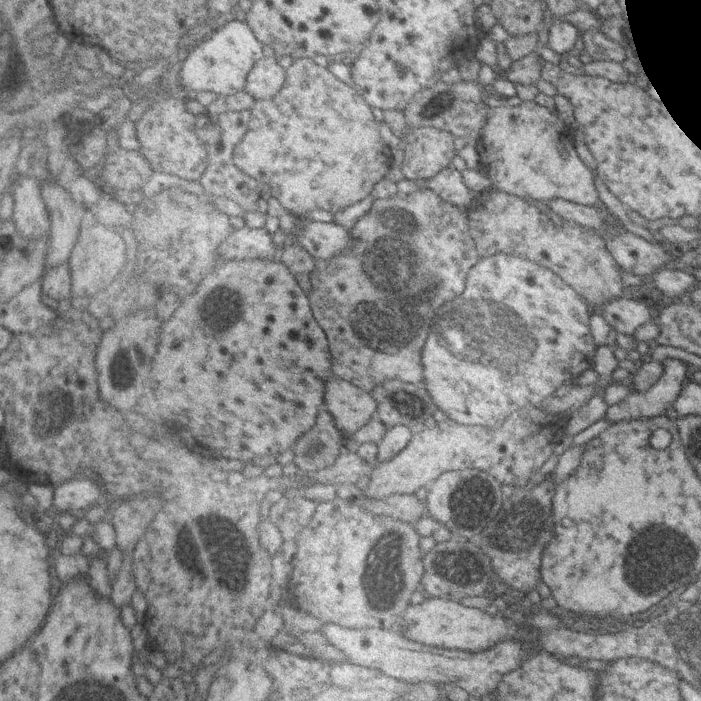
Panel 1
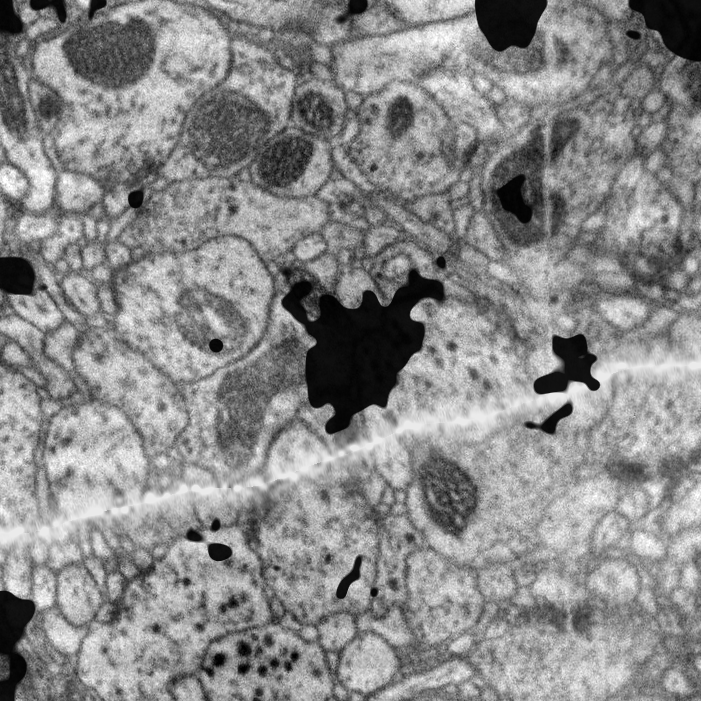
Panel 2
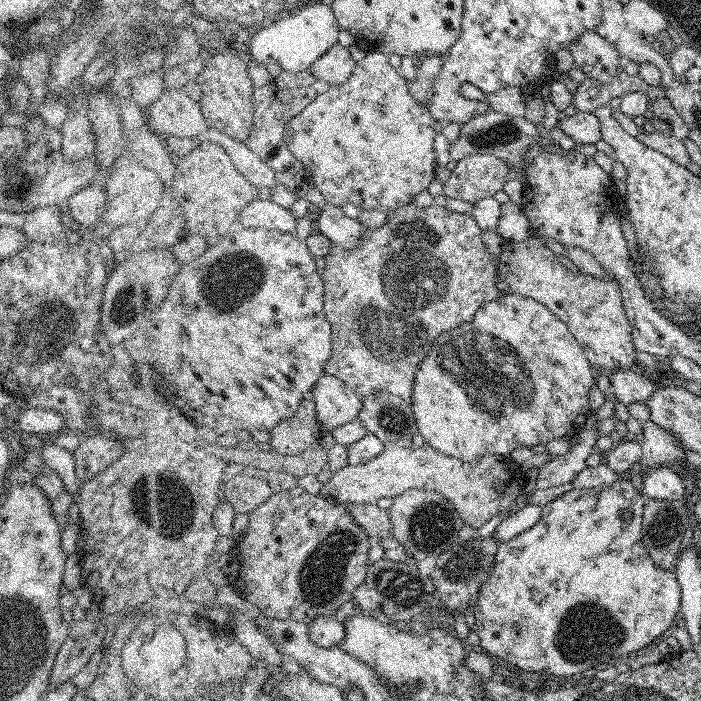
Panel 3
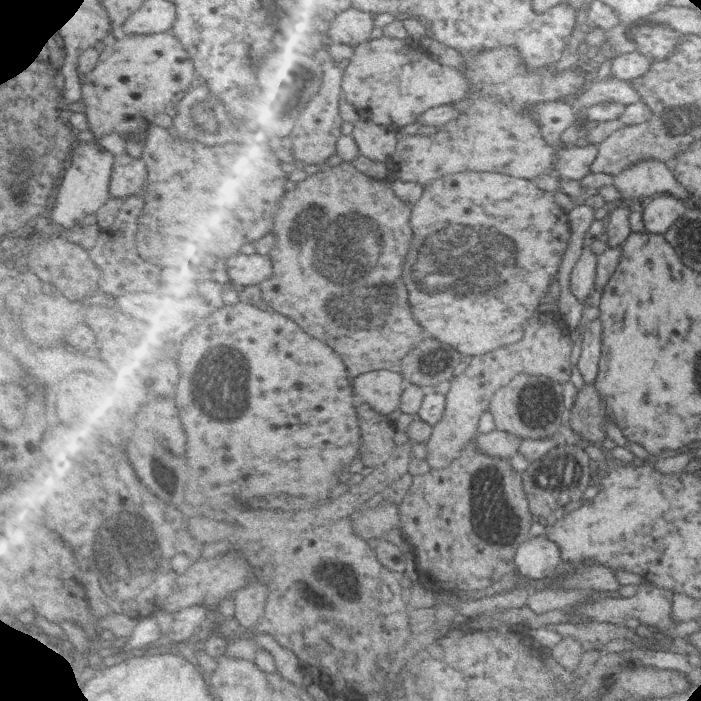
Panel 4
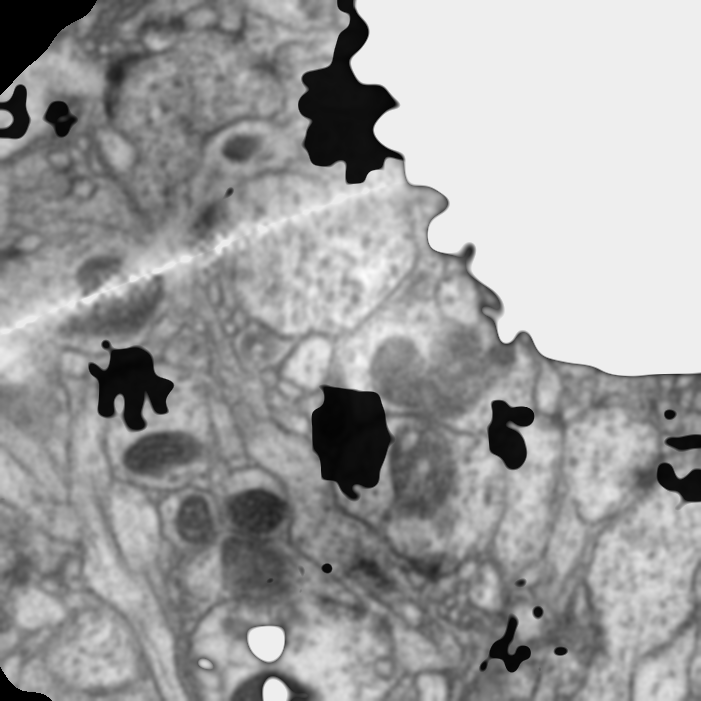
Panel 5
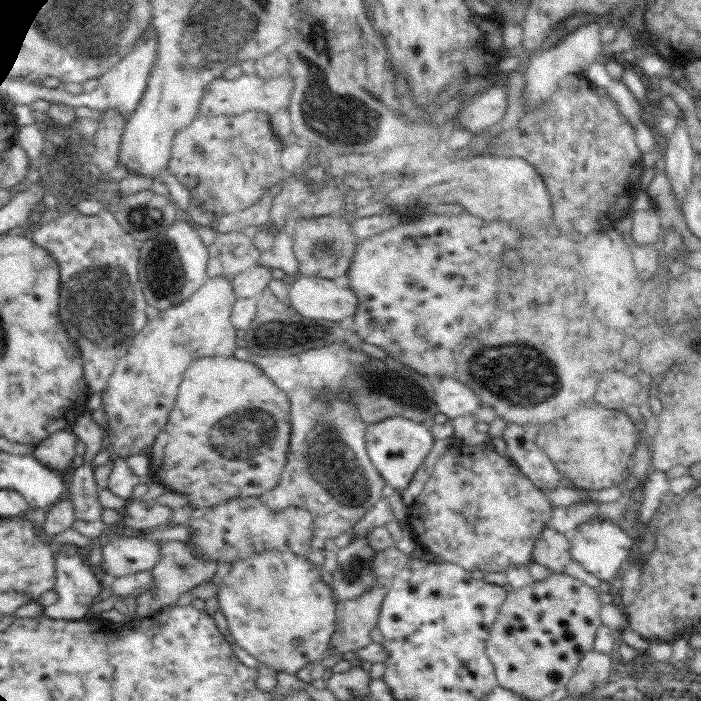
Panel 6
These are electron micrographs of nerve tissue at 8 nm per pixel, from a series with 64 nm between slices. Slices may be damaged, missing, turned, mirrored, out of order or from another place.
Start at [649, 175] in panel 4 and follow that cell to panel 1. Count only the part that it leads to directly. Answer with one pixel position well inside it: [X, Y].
[662, 395]

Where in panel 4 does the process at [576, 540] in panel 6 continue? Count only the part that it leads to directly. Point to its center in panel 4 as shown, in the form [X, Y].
[83, 189]

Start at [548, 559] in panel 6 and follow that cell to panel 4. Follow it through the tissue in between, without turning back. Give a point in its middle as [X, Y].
[129, 174]

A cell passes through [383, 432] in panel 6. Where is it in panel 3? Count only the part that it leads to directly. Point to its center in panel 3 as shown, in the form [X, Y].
[331, 220]

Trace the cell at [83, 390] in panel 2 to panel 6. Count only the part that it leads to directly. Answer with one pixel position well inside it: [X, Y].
[177, 572]

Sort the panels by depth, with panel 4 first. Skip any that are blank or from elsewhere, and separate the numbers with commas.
4, 3, 1, 5, 2, 6

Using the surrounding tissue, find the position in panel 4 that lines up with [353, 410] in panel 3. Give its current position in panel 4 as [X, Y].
[398, 384]

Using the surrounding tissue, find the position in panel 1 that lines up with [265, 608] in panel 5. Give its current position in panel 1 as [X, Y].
[564, 530]

